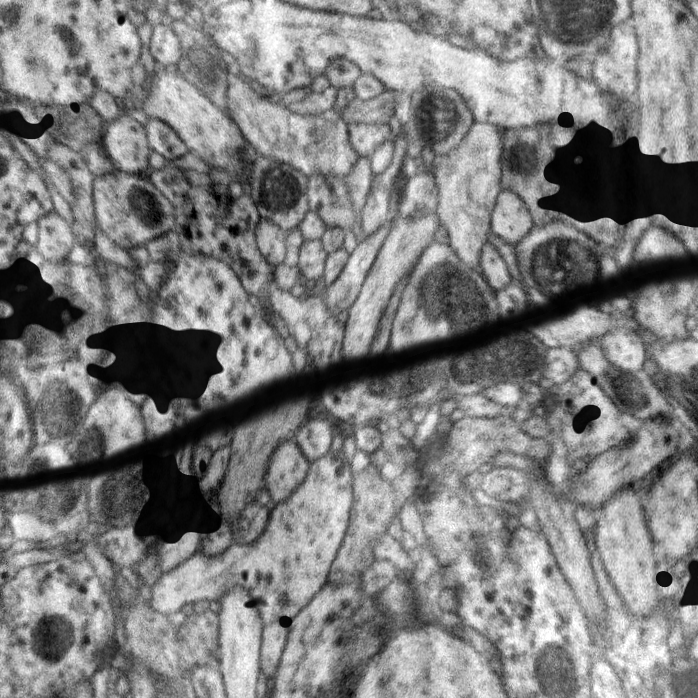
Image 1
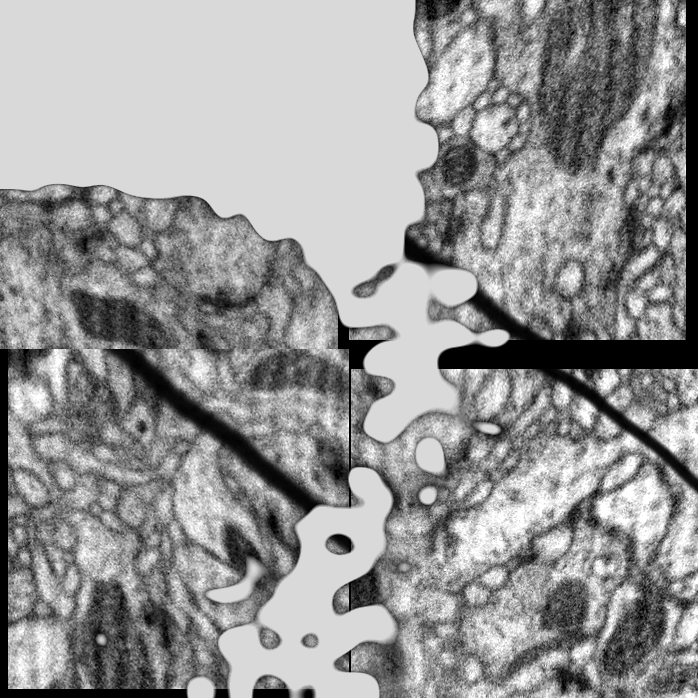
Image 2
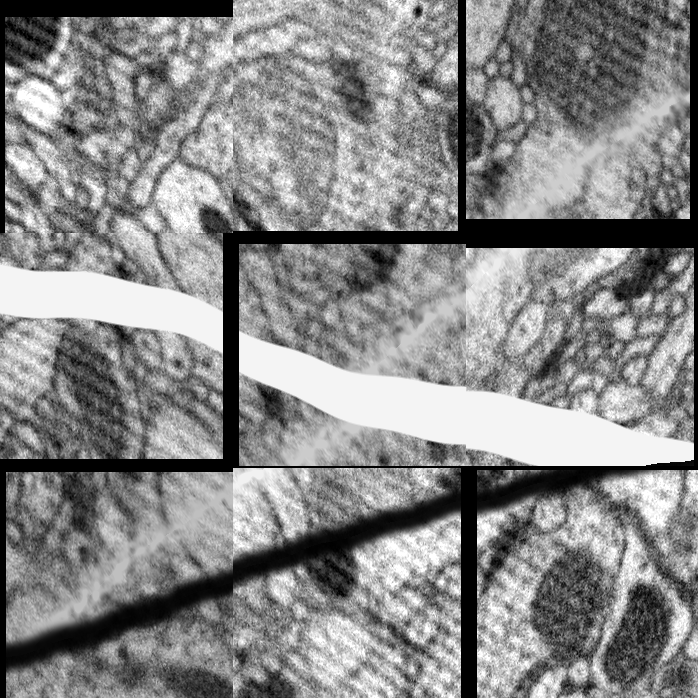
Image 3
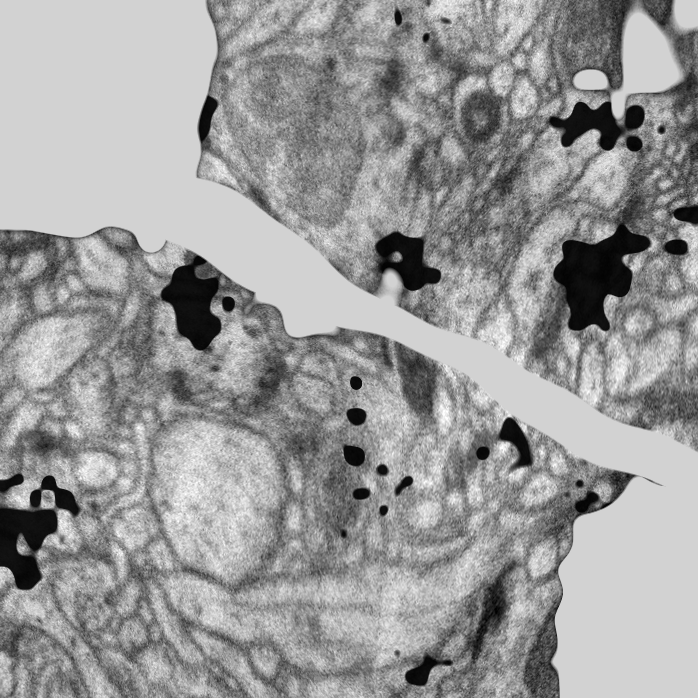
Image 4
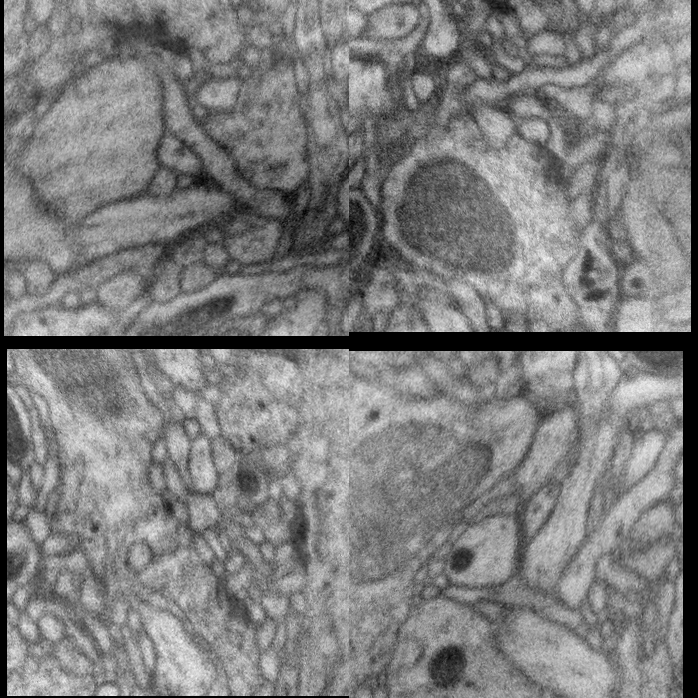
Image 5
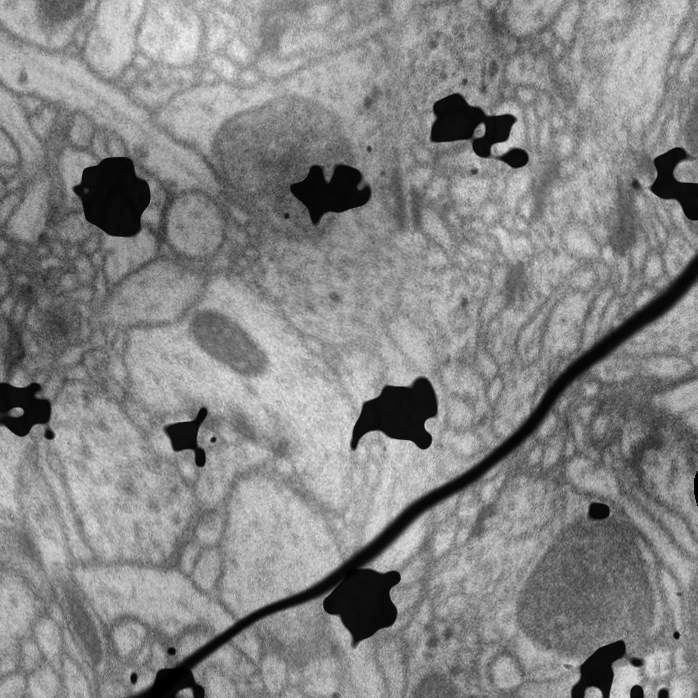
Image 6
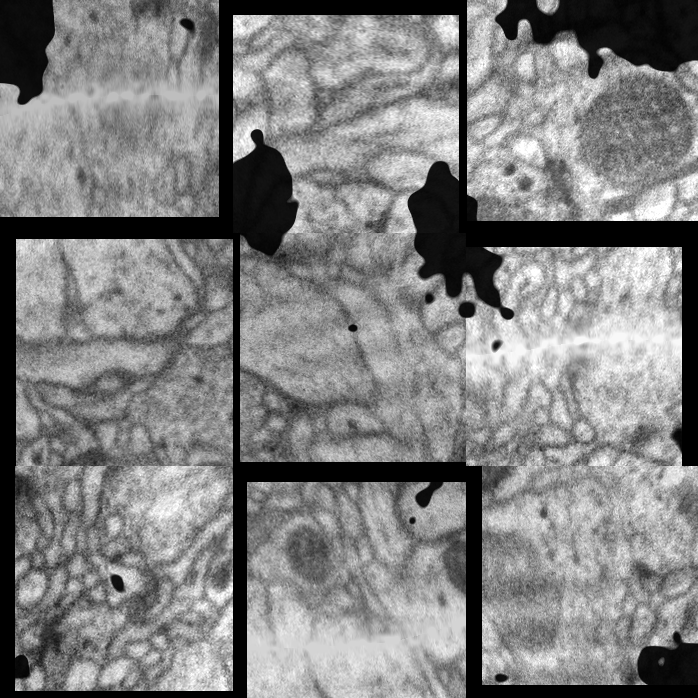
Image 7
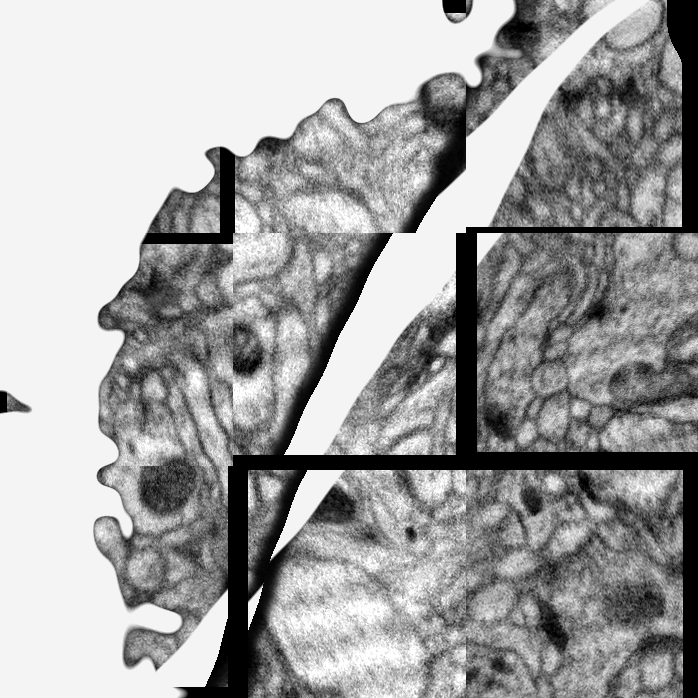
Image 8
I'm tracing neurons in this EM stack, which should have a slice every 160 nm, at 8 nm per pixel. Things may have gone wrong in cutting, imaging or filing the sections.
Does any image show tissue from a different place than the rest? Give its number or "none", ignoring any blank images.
1

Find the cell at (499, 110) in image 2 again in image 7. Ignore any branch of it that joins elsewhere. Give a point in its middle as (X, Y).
(32, 588)

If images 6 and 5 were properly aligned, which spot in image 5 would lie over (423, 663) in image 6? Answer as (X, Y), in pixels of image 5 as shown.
(591, 298)

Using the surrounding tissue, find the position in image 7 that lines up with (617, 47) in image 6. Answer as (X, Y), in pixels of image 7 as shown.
(142, 500)

